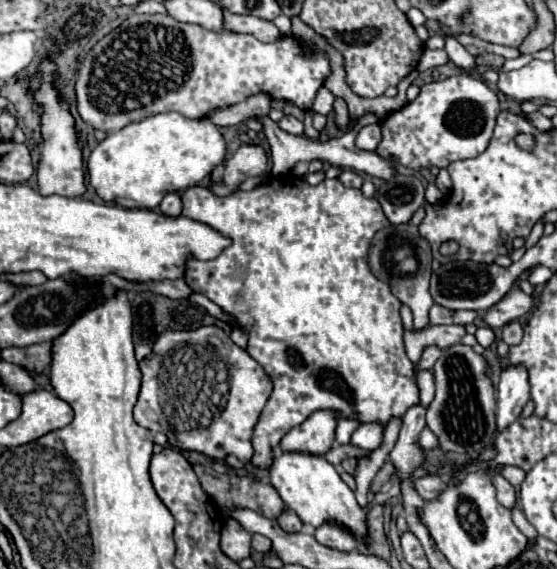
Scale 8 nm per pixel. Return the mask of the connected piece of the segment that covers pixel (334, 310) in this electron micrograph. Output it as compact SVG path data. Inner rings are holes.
M286 174L286 176L274 178L266 184L250 190L250 192L236 192L236 194L226 196L226 198L218 198L218 196L210 194L210 190L204 188L204 186L194 186L194 188L188 188L182 194L182 204L184 204L182 216L190 216L192 220L198 220L198 222L214 228L216 232L220 232L222 236L232 240L230 248L226 248L214 260L198 260L198 258L190 256L186 260L186 274L184 274L186 284L192 288L192 292L200 292L200 294L208 296L214 304L218 304L224 310L224 314L228 314L236 320L236 324L248 334L246 352L264 368L264 372L274 382L274 390L272 390L272 394L270 394L270 398L268 398L268 402L266 402L266 406L260 414L260 420L254 428L254 434L252 434L252 446L254 446L252 464L254 466L258 466L258 468L270 466L270 450L274 450L274 446L280 444L282 436L290 428L302 424L318 408L334 408L344 418L358 418L360 422L388 424L388 420L392 416L402 416L414 402L420 402L418 386L414 382L414 364L406 358L406 352L404 352L402 320L400 320L400 314L398 314L400 300L394 298L394 294L390 292L390 286L386 286L386 282L380 282L378 278L374 278L374 274L368 268L368 248L370 248L370 242L372 242L374 234L378 230L390 226L390 222L384 216L384 212L382 212L376 198L366 198L360 190L346 188L338 178L324 180L318 186L310 186L304 178Z

